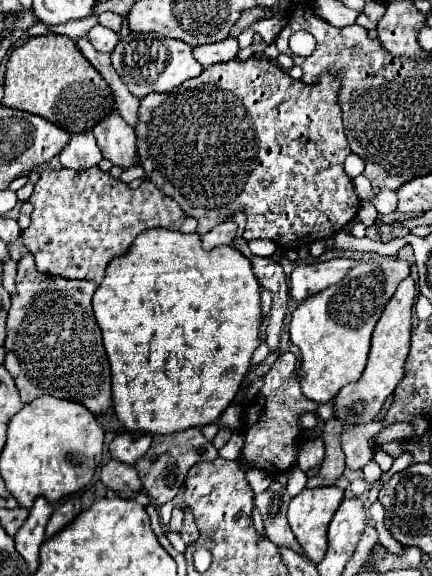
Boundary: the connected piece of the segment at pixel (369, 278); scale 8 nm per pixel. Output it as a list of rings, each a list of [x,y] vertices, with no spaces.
[[[405,260],[361,262],[343,282],[309,296],[297,306],[291,318],[291,342],[301,350],[301,390],[309,400],[317,404],[331,402],[339,388],[361,378],[373,328],[395,288],[407,276],[409,264]]]

